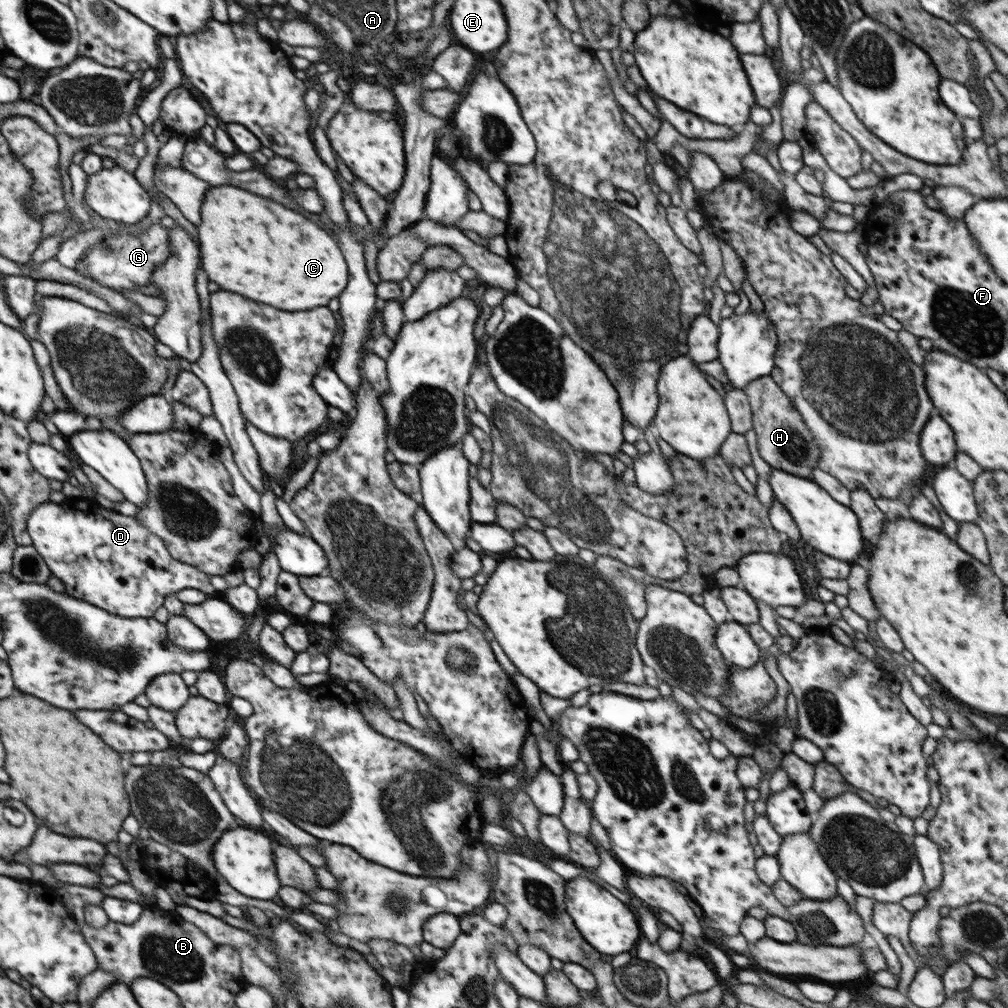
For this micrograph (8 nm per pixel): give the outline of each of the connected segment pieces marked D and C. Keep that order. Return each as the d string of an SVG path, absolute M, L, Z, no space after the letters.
M72 498L62 503L48 501L40 508L31 511L27 520L27 531L32 546L46 560L51 574L62 581L65 593L88 604L98 606L106 612L127 618L153 618L154 612L164 604L168 594L174 594L185 588L201 590L209 596L217 596L217 591L209 581L209 575L184 561L176 560L163 540L151 532L133 516L125 516L114 509L98 505L93 498Z
M214 186L206 192L200 214L202 220L198 236L200 252L204 252L204 270L208 272L208 278L224 290L240 292L250 300L260 300L262 304L270 304L280 310L298 312L326 306L347 285L348 268L339 244L312 220L284 208L278 202L256 196L238 186Z

